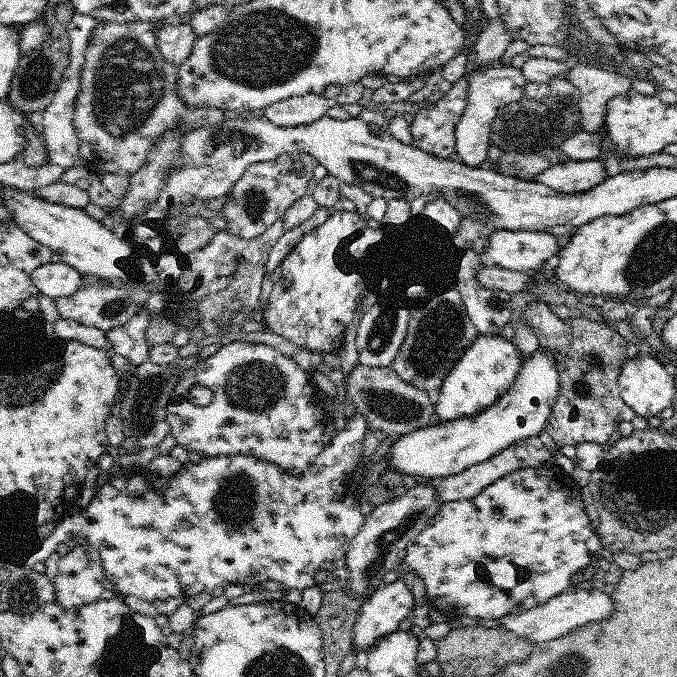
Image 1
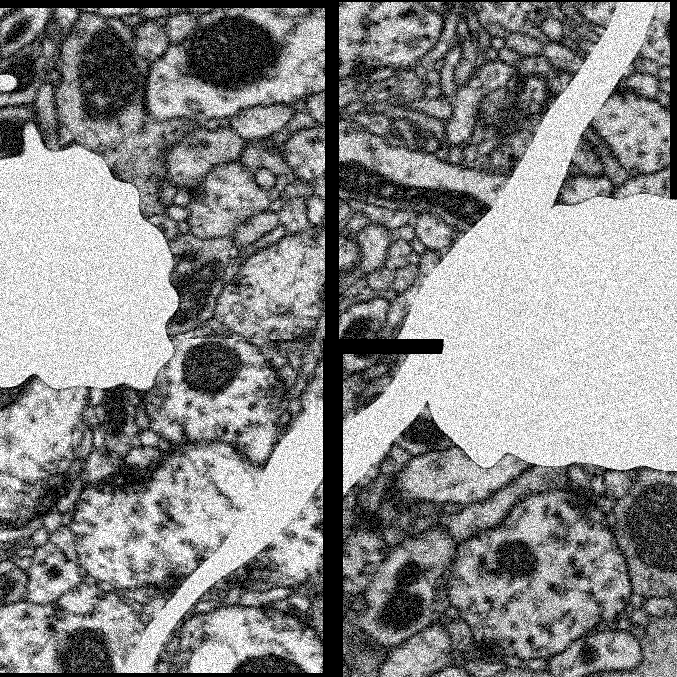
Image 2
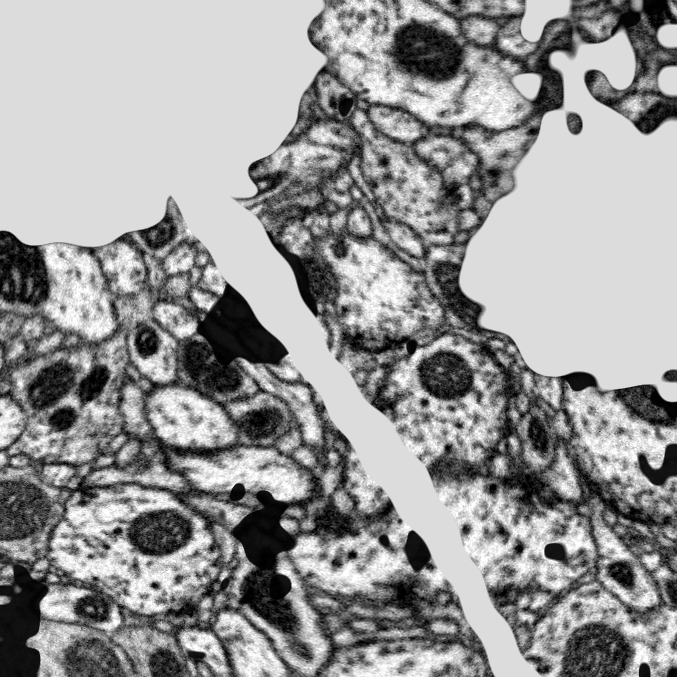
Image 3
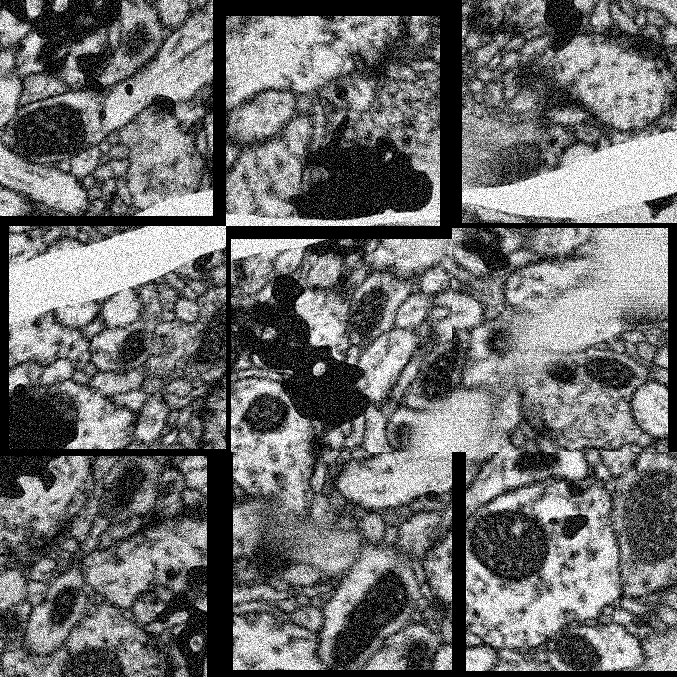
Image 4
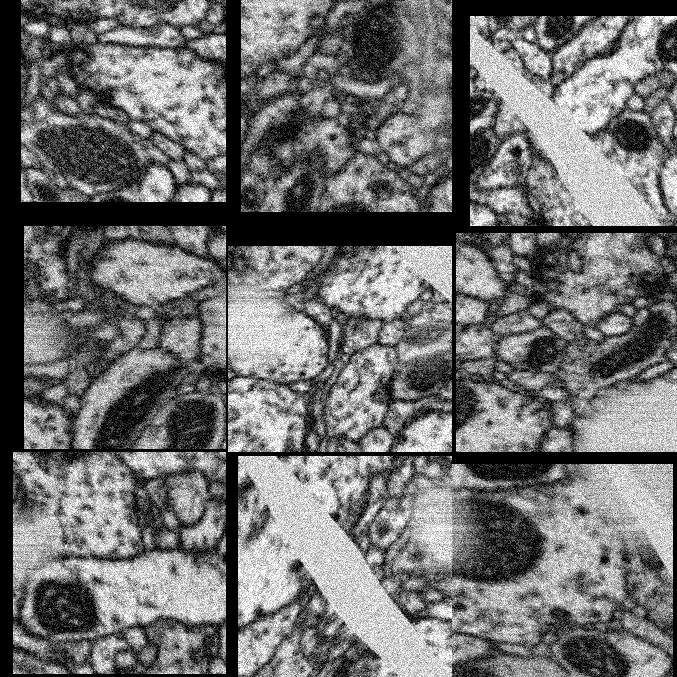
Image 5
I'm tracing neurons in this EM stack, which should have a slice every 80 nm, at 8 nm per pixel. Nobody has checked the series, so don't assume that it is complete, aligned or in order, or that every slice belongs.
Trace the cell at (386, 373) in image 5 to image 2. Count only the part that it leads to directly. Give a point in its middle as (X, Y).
(356, 329)

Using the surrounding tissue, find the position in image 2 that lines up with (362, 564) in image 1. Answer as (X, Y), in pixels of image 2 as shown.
(396, 595)

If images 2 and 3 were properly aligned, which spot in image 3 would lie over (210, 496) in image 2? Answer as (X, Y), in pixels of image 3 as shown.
(457, 508)

